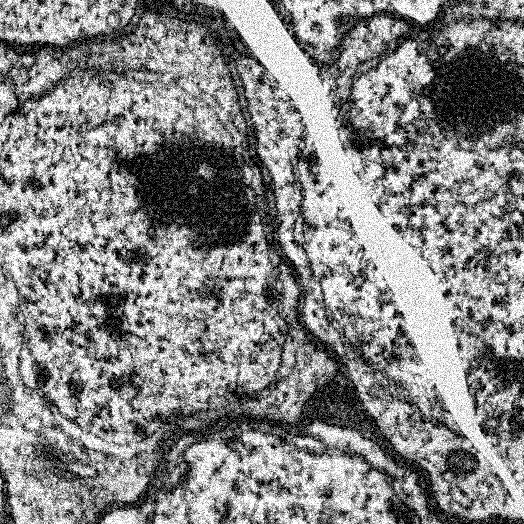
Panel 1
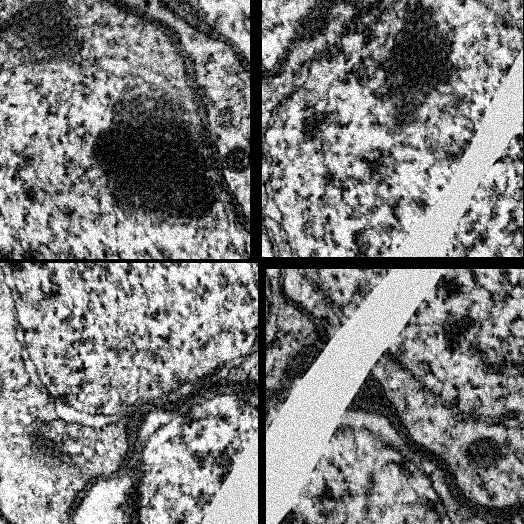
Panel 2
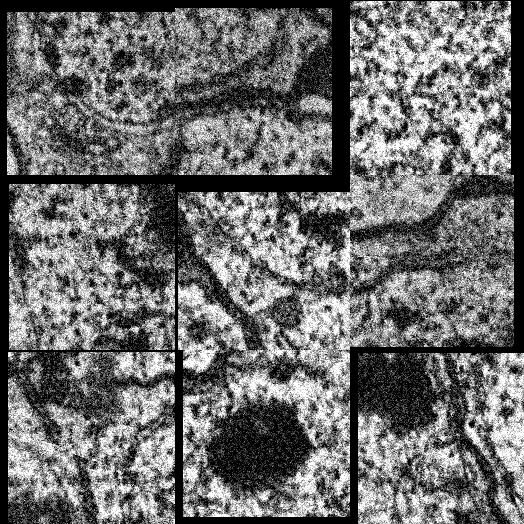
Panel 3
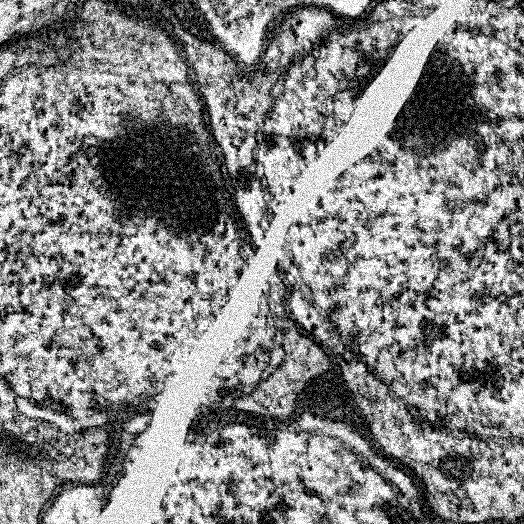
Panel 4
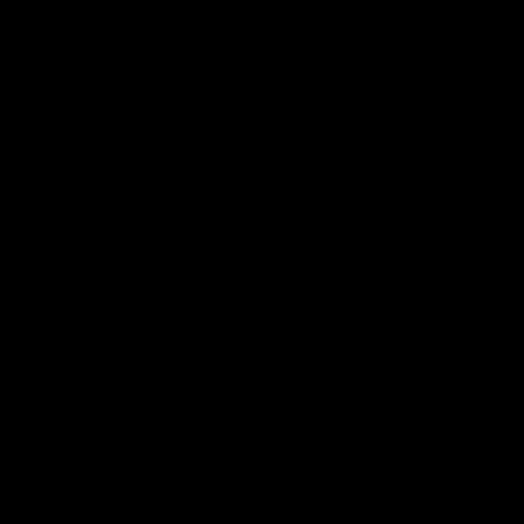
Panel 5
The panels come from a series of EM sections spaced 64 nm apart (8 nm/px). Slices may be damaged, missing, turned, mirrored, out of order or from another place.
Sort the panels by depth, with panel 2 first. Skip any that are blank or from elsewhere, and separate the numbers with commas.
2, 4, 1, 3

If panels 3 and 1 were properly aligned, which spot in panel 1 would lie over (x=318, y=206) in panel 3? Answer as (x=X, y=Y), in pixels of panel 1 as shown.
(x=513, y=346)

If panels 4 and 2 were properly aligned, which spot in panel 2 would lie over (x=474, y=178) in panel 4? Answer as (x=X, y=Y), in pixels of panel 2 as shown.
(x=450, y=129)

